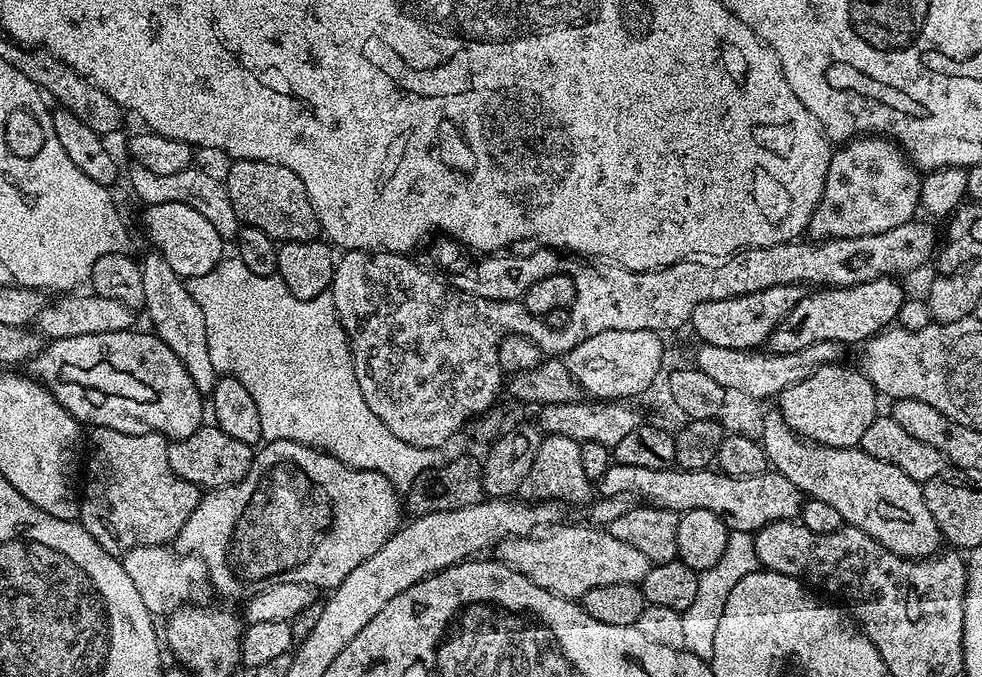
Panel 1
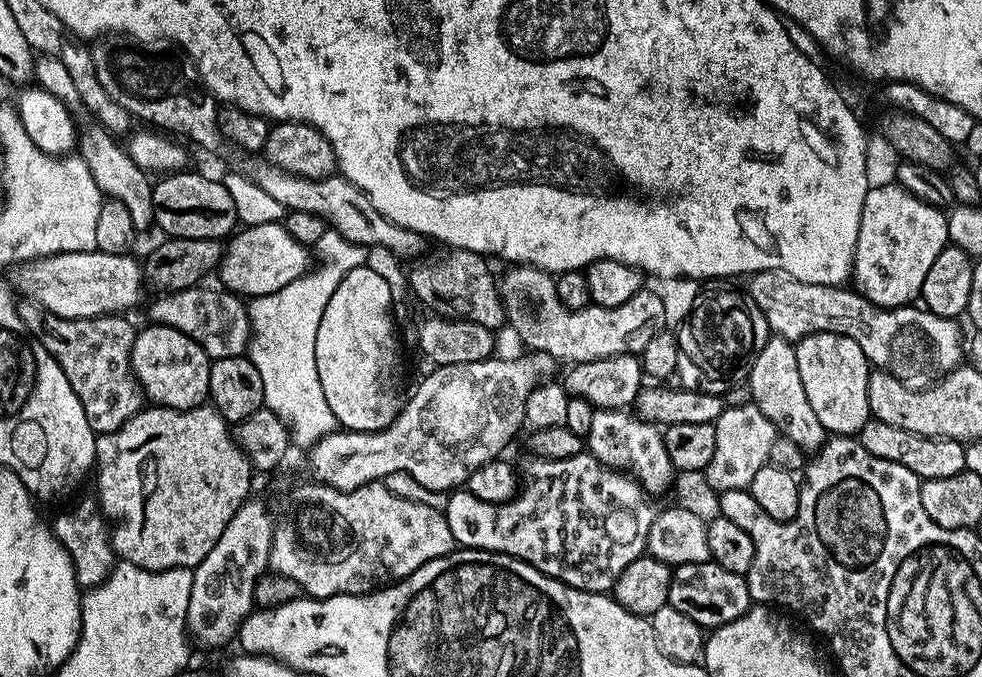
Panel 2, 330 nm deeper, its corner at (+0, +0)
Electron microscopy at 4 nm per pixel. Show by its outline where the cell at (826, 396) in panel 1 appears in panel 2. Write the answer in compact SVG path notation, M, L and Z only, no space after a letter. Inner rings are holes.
M815 332L795 341L798 354L798 374L802 374L802 386L806 390L806 402L818 414L825 433L834 436L855 437L866 426L870 410L870 367L862 346L854 338L842 334Z

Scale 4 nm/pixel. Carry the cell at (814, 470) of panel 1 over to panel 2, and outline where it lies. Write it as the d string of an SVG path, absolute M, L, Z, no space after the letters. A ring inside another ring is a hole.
M769 335L766 346L758 350L758 358L754 358L746 381L753 394L752 403L762 410L762 414L766 414L766 418L770 418L779 435L790 438L790 442L797 443L806 454L820 451L826 433L822 422L818 422L818 414L814 414L810 402L806 402L806 390L802 386L802 374L798 374L798 354L793 341Z

